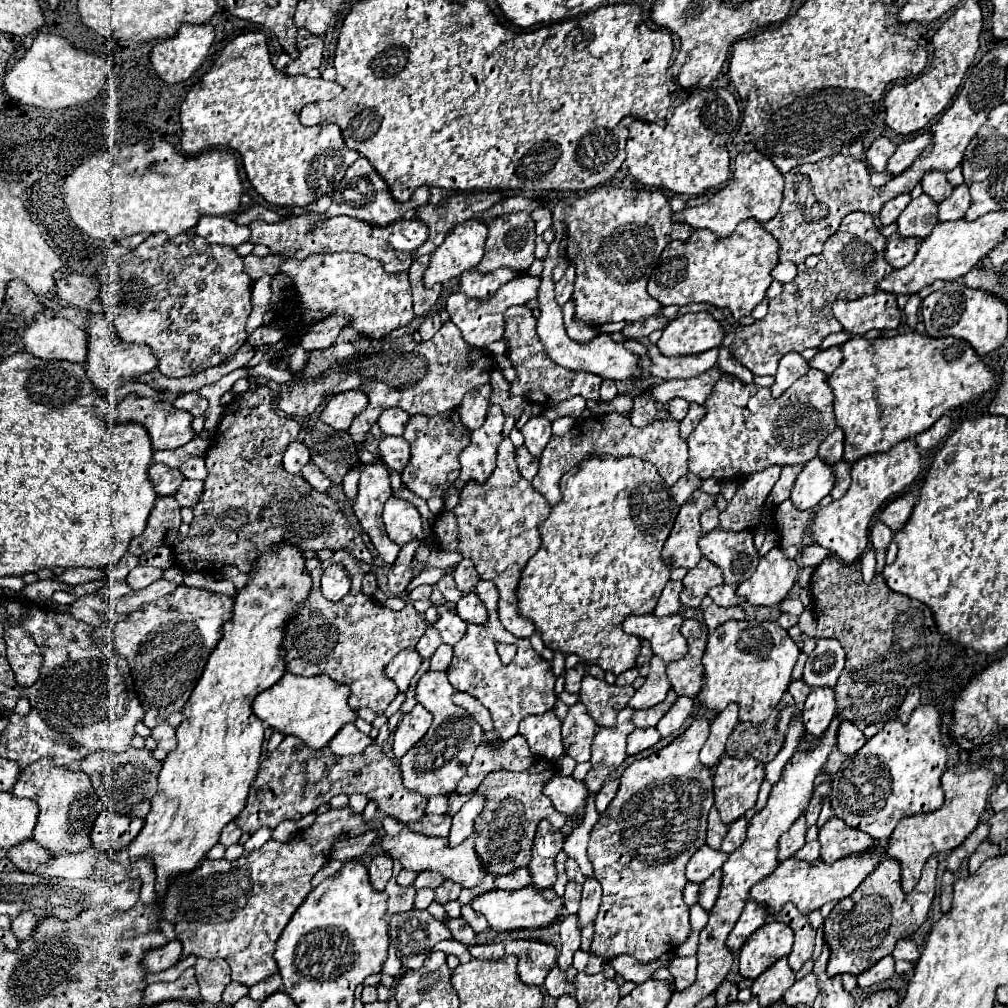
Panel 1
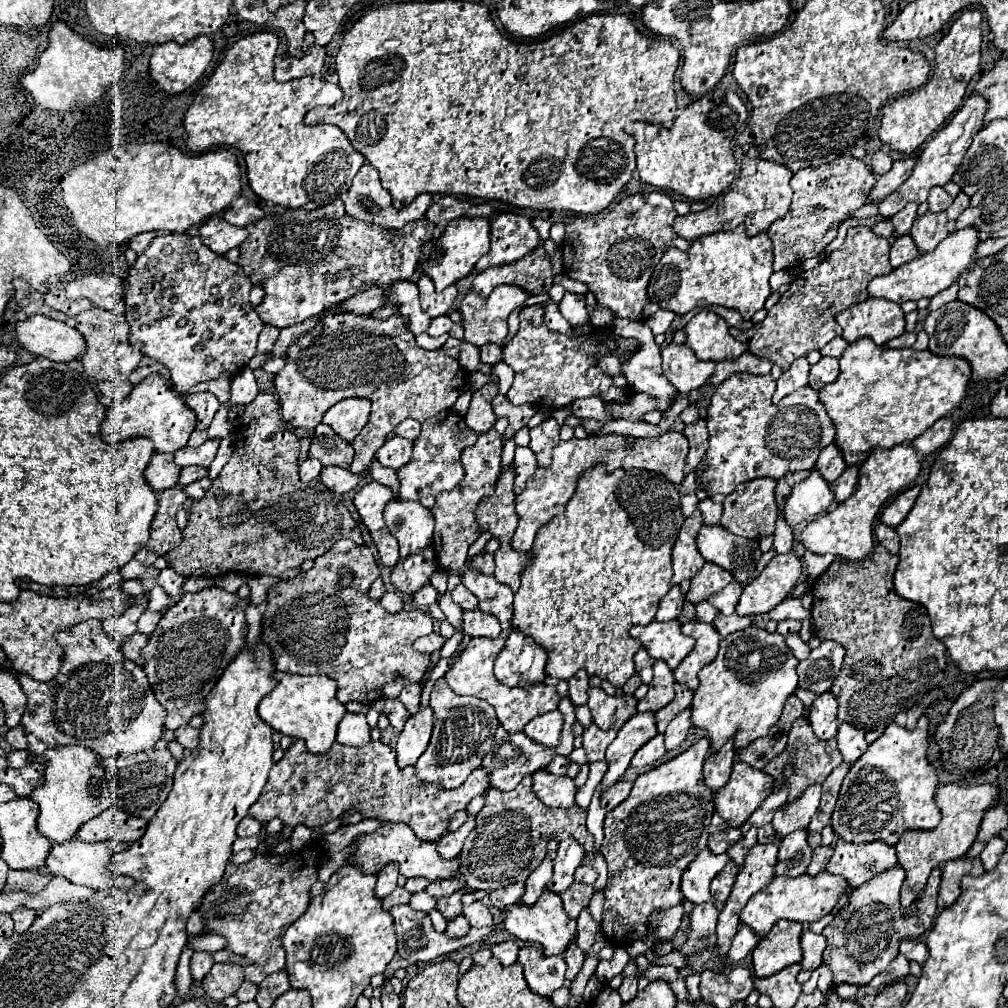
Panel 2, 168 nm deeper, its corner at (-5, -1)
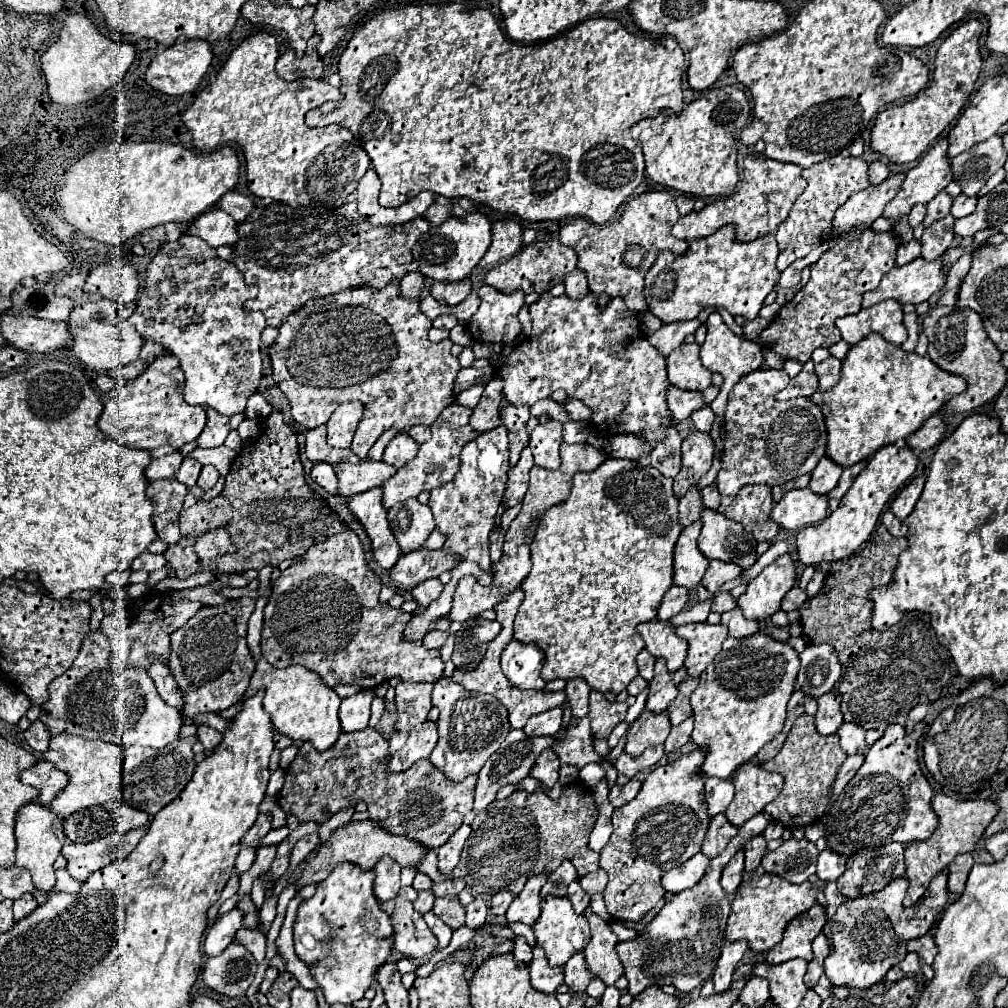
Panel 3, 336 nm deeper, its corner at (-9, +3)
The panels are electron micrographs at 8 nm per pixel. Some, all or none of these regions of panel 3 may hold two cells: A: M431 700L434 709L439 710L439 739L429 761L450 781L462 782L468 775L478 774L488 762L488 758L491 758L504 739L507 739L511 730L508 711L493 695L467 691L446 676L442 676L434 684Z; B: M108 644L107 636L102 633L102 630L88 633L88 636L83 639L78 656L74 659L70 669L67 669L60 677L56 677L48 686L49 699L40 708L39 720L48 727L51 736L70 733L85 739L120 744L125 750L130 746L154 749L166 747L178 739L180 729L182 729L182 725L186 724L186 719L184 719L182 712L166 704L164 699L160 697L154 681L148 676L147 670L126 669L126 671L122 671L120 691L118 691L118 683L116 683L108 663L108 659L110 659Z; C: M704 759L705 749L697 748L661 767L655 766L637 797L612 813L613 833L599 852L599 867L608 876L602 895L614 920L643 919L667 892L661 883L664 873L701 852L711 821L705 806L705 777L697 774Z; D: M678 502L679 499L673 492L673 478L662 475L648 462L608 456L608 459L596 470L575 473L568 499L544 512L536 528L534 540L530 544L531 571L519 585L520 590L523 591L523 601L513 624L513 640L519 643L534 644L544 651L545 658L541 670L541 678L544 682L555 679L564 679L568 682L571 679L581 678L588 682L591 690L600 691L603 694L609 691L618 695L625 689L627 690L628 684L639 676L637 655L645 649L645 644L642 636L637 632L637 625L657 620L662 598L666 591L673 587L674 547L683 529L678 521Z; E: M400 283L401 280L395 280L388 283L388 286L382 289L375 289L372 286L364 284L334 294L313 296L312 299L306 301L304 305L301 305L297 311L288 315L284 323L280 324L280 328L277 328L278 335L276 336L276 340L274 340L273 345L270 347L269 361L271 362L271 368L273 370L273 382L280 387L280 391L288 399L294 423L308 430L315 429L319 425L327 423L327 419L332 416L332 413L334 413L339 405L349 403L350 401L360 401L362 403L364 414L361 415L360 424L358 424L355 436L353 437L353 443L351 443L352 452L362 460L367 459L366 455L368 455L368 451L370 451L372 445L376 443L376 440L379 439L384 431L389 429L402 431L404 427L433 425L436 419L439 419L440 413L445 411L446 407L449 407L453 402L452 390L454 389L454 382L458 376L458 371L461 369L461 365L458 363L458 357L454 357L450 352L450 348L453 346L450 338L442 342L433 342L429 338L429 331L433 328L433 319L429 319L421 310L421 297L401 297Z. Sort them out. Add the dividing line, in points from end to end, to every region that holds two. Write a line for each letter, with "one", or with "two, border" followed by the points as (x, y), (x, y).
A: one
B: one
C: one
D: one
E: one

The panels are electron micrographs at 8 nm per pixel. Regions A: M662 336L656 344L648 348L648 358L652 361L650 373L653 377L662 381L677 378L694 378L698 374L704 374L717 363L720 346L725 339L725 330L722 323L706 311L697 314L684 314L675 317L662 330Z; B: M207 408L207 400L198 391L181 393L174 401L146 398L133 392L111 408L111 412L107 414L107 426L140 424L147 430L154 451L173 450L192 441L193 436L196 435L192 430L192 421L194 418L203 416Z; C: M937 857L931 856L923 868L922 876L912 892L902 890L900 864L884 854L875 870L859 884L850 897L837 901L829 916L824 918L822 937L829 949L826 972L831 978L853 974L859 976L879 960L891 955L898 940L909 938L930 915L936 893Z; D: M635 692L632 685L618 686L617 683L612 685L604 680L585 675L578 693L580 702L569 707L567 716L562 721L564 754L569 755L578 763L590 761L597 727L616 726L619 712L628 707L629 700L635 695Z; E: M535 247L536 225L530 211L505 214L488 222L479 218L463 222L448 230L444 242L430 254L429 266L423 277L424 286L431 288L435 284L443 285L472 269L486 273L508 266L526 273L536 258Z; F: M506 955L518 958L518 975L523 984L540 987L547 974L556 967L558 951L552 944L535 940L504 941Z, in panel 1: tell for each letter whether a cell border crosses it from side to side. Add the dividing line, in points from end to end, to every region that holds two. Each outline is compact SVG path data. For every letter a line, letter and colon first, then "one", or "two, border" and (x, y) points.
A: two, border (656, 344), (656, 347), (667, 356), (700, 353), (712, 348), (717, 349)
B: two, border (172, 401), (177, 408), (184, 409), (194, 417)
C: one
D: two, border (580, 702), (589, 714), (598, 726)
E: two, border (487, 222), (483, 254), (474, 266), (475, 268)
F: one

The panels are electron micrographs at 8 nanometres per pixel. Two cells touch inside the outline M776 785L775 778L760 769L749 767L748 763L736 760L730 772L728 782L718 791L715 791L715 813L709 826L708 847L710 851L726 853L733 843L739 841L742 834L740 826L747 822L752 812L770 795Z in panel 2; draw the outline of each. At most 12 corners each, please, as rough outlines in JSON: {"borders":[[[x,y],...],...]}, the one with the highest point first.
{"borders":[[[736,760],[715,791],[715,813],[740,827],[766,800],[775,778]],[[712,814],[710,851],[726,853],[739,841],[740,827],[732,827],[720,814]]]}

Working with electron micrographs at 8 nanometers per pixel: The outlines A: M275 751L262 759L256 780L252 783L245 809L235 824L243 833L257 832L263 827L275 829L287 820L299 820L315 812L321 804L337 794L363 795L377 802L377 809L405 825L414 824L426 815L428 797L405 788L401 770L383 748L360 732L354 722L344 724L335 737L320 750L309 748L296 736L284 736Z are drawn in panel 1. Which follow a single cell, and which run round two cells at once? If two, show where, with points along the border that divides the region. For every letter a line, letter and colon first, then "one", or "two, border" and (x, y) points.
A: two, border (373, 742), (359, 753), (351, 755), (338, 755), (327, 747)

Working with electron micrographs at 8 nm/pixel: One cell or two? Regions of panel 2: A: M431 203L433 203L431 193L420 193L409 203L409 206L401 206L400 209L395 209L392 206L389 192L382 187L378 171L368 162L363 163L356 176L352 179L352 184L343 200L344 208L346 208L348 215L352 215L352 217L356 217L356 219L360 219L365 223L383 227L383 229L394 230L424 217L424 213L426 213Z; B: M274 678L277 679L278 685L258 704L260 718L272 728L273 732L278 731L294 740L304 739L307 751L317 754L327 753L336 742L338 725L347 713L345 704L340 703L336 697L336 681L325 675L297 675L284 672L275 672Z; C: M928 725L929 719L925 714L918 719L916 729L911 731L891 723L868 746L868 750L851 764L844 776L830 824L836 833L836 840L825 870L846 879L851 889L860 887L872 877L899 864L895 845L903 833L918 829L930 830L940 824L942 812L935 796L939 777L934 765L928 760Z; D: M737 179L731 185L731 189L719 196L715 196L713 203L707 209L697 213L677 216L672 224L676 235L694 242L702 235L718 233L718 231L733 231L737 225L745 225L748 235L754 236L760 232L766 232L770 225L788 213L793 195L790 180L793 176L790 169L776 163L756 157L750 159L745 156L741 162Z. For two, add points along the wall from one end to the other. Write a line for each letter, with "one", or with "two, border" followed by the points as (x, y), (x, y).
A: one
B: one
C: two, border (836, 837), (839, 836), (856, 843), (879, 839), (887, 844), (894, 845)
D: one

